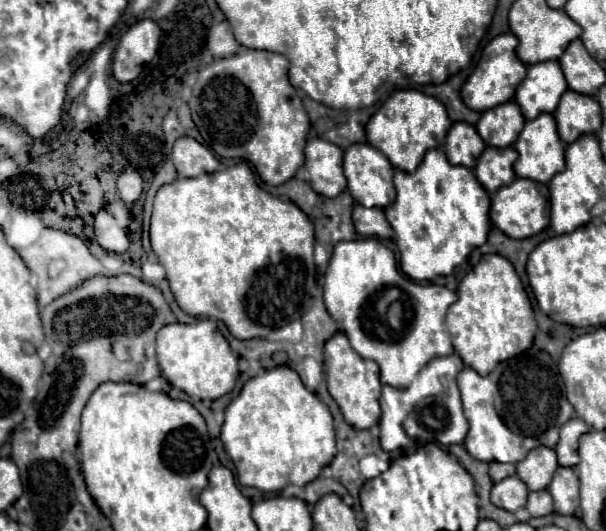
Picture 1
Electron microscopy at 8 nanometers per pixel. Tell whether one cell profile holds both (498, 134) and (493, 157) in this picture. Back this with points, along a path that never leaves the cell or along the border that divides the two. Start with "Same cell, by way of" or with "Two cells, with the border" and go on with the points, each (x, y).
Two cells, with the border (487, 146), (499, 148), (513, 146)

